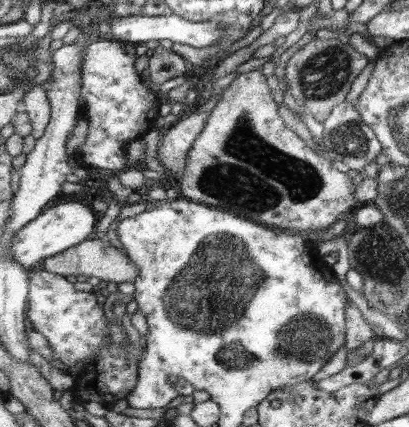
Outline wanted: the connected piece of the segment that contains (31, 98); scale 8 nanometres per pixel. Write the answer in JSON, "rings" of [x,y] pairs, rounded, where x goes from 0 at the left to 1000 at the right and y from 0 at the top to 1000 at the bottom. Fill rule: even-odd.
{"rings":[[[90,199],[71,211],[56,234],[46,239],[42,262],[66,265],[78,295],[78,316],[86,326],[100,323],[112,307],[122,281],[122,246],[115,232],[115,211],[108,199]]]}

